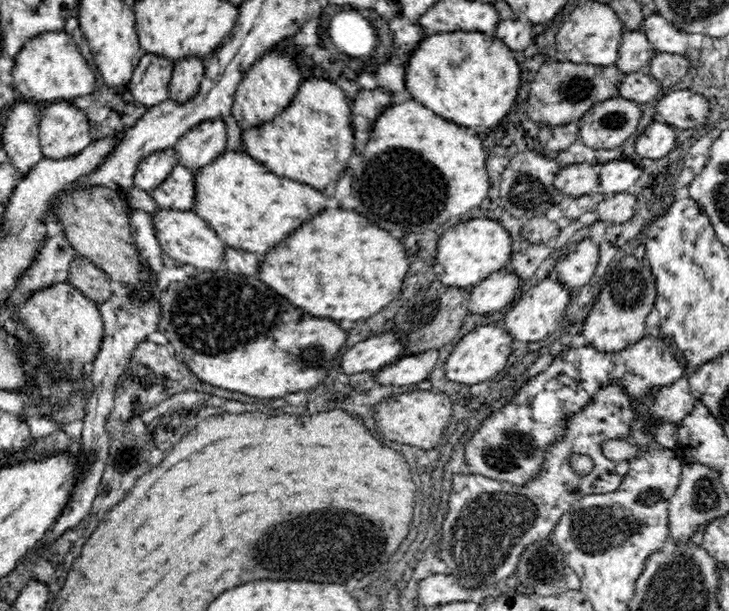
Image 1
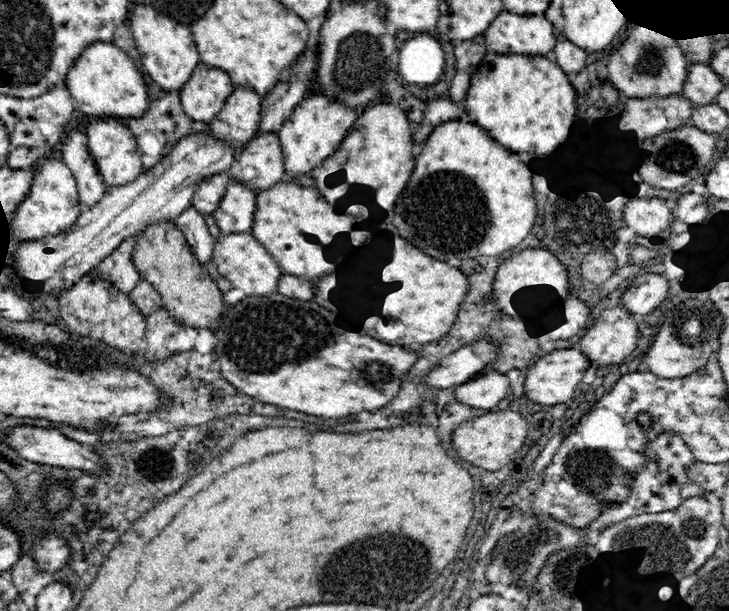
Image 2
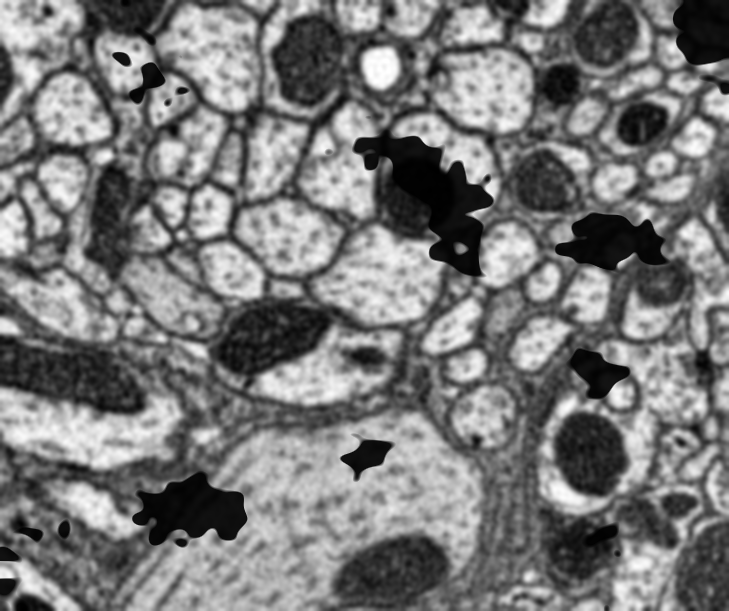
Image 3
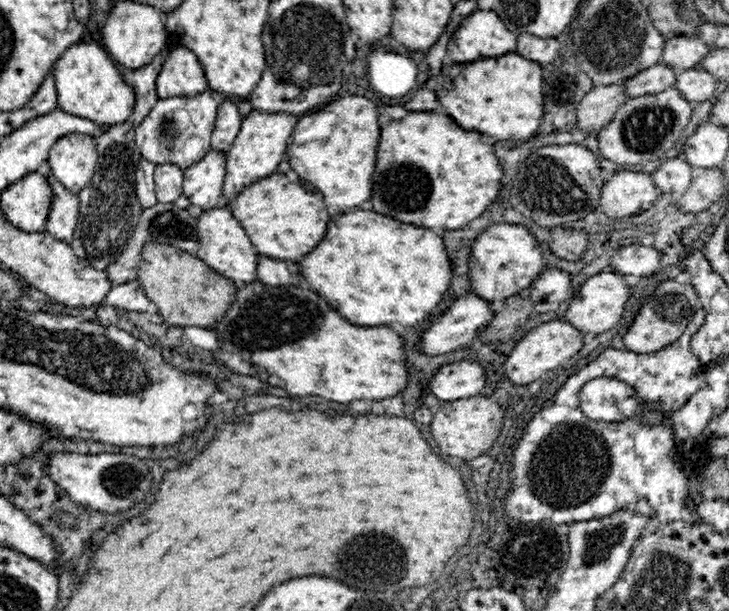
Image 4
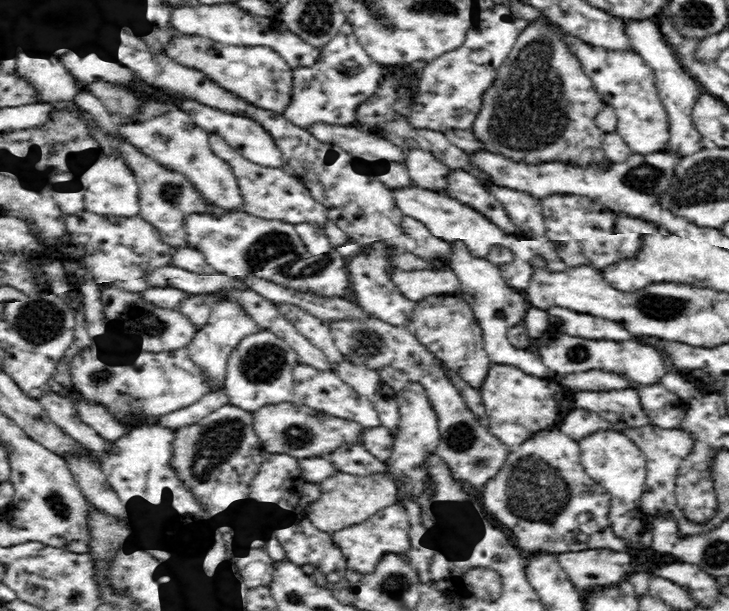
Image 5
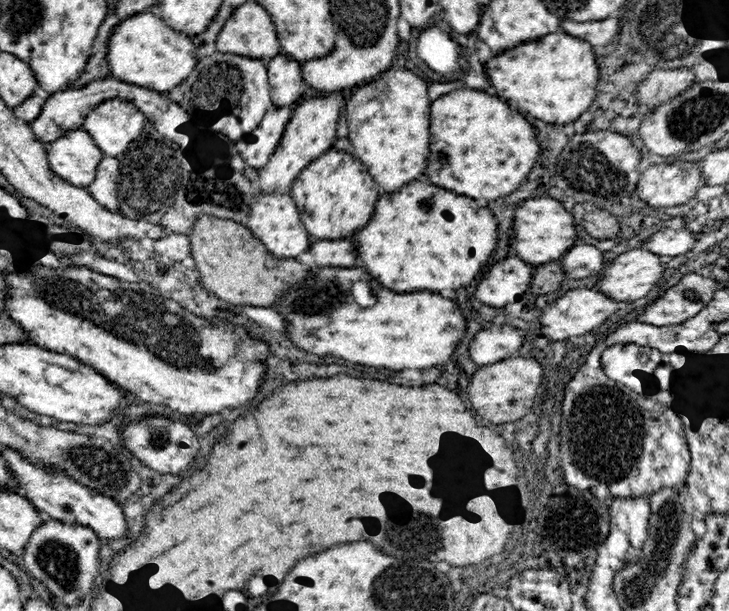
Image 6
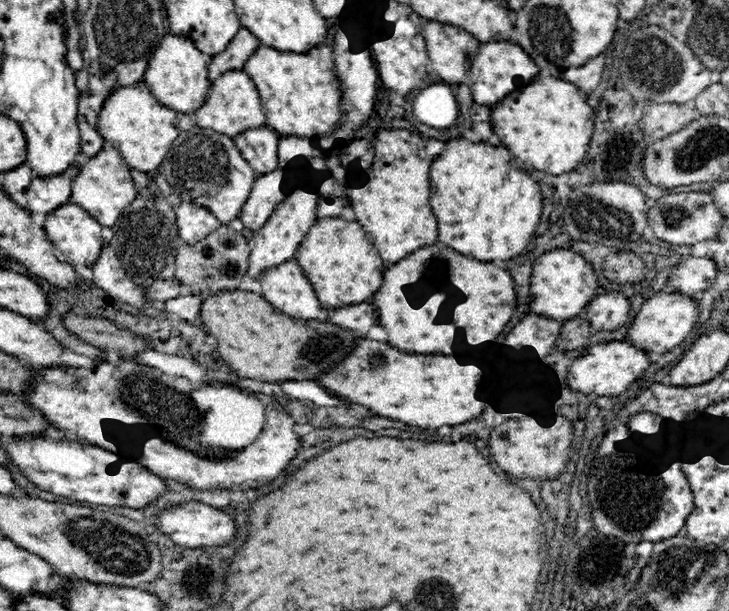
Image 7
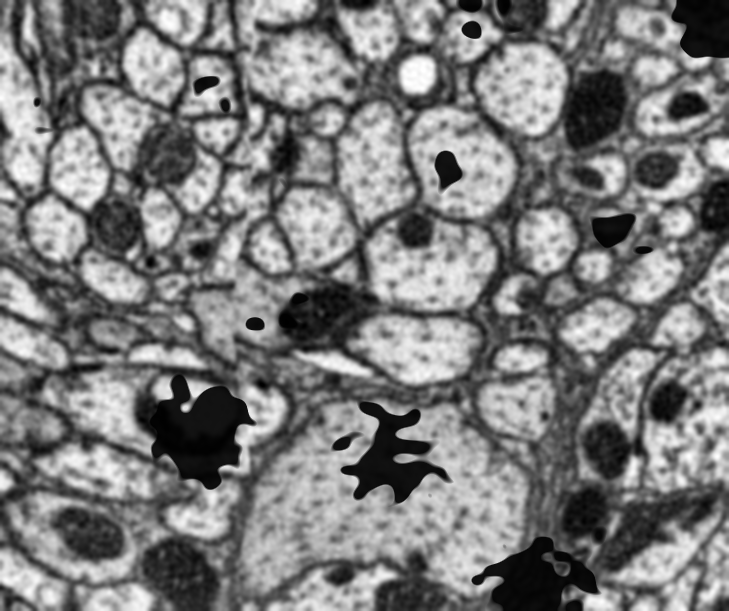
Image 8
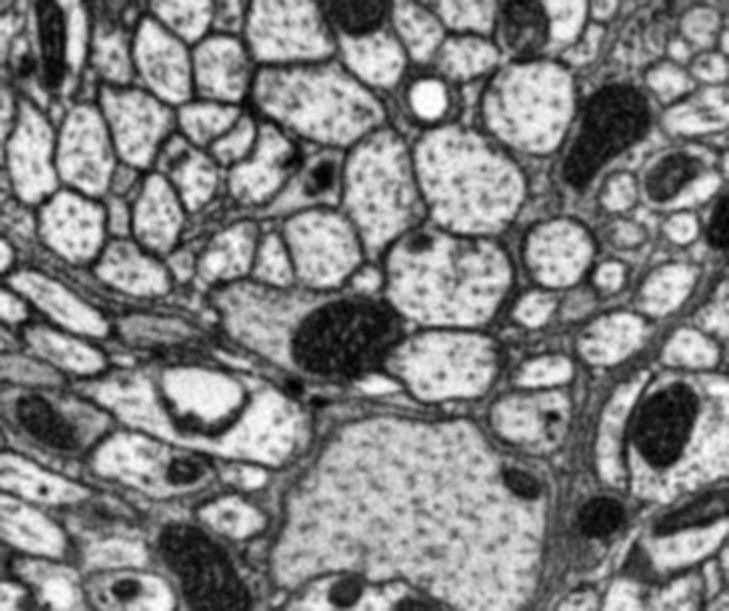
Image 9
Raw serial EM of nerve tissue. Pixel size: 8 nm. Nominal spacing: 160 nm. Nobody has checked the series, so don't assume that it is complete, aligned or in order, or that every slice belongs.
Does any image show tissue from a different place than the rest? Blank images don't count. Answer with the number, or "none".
5

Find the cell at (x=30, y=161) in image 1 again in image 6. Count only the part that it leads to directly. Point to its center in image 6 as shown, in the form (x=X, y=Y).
(x=104, y=189)

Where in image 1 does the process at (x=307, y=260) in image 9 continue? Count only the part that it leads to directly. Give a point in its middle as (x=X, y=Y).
(x=246, y=205)

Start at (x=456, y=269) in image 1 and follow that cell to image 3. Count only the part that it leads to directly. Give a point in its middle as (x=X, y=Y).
(x=507, y=252)

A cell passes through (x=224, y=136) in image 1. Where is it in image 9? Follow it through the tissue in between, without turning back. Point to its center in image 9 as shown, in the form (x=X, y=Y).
(x=204, y=121)

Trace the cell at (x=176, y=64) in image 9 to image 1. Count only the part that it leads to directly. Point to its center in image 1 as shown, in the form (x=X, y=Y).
(x=109, y=27)

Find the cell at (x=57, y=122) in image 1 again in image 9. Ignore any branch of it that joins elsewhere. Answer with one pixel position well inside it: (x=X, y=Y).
(x=85, y=157)

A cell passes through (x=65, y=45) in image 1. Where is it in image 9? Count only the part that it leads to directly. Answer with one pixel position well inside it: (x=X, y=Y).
(x=138, y=121)

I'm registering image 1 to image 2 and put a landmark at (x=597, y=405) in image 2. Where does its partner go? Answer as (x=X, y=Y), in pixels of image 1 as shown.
(x=538, y=383)

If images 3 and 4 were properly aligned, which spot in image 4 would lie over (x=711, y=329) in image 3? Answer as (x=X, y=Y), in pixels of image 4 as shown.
(x=708, y=343)

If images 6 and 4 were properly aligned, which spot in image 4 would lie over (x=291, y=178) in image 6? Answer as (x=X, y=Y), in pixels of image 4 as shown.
(x=244, y=207)

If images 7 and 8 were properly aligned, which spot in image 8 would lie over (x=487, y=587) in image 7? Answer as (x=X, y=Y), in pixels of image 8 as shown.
(x=457, y=545)

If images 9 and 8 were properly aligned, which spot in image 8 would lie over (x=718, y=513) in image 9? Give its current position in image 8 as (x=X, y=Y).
(x=719, y=499)

